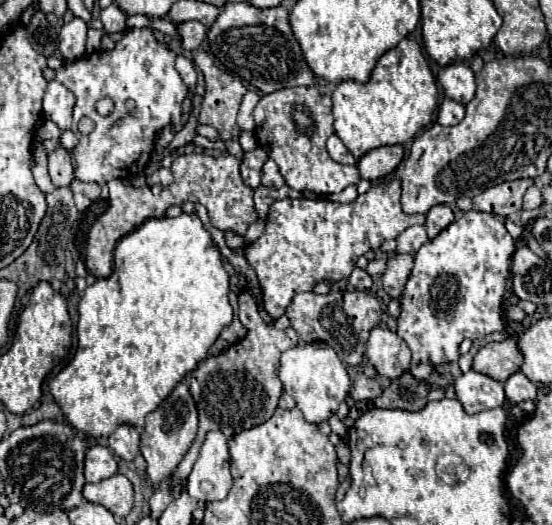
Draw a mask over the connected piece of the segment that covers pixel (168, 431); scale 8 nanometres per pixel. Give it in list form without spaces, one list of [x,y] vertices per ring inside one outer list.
[[[185,382],[177,384],[177,388],[163,400],[163,404],[147,416],[147,422],[141,434],[141,454],[147,462],[145,476],[153,488],[157,488],[163,480],[167,480],[177,468],[177,464],[183,460],[183,456],[187,454],[187,450],[191,448],[197,436],[197,422],[199,422],[197,406]]]

